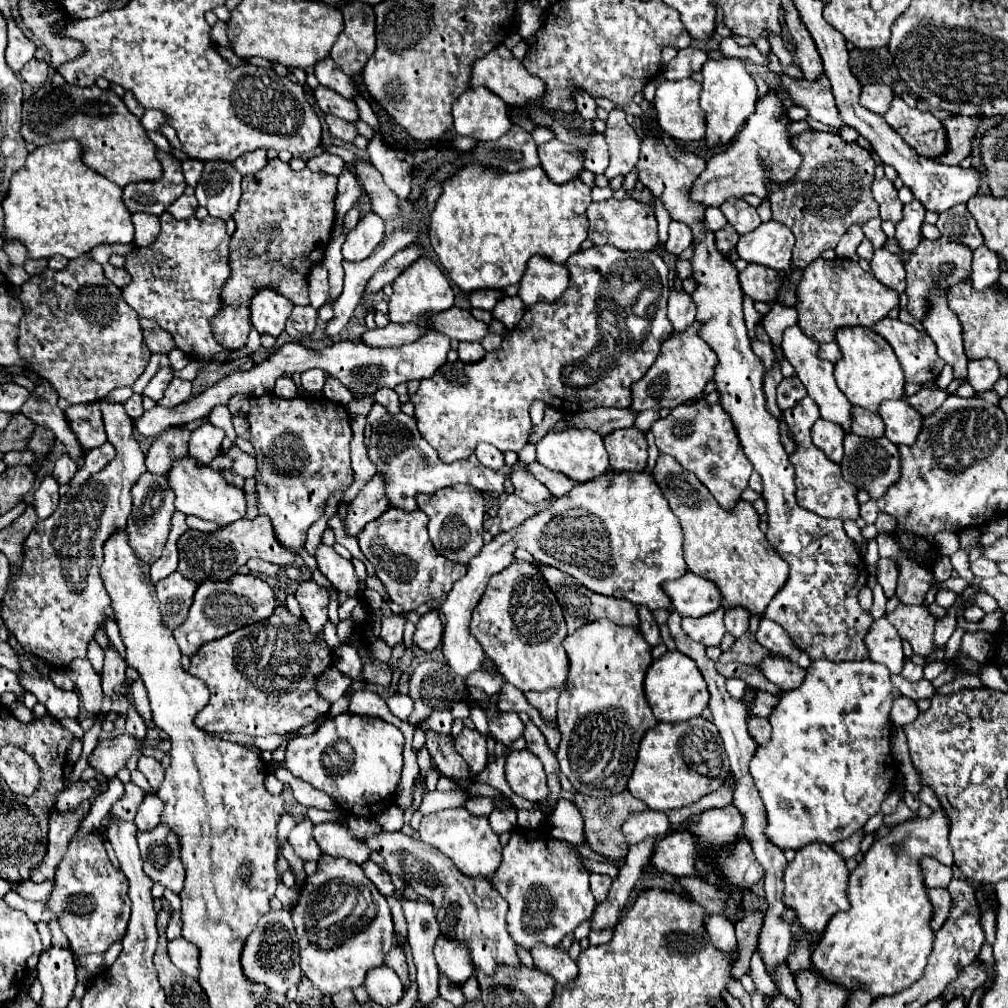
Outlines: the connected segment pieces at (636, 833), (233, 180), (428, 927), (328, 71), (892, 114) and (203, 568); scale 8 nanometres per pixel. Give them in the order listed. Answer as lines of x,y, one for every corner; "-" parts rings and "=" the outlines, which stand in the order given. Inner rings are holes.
651,809
631,815
623,825
623,833
631,845
645,841
649,837
663,837
667,831
669,831
667,815
665,813
653,813
=
205,161
201,181
195,187
195,197
209,215
231,219
241,197
241,173
227,161
=
403,901
403,911
407,919
407,941
417,967
419,1001
431,1001
439,995
439,969
433,957
433,945
439,937
437,917
431,905
421,901
=
331,57
317,61
313,73
315,73
317,81
319,81
323,87
333,89
333,91
337,91
339,95
343,95
343,97
347,97
347,99
353,99
353,95
357,93
357,87
355,87
355,83
353,83
353,79
347,77
347,75
335,65
335,61
333,61
=
895,95
883,117
919,155
935,159
945,153
945,129
933,113
909,107
899,95
=
259,515
257,519
239,519
233,525
221,527
213,533
201,533
201,531
187,531
179,543
179,571
197,581
225,581
237,573
241,565
245,565
249,559
259,557
263,561
275,563
275,565
293,565
295,563
295,553
289,553
277,537
273,537
273,525
269,517

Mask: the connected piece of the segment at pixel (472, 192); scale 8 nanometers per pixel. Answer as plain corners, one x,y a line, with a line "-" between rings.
467,165
445,183
443,195
437,199
429,225
431,247
439,255
449,279
461,291
471,293
477,289
503,289
519,283
523,277
523,267
533,255
541,255
563,265
573,253
577,253
589,231
589,221
585,215
589,203
591,189
581,179
557,185
549,181
541,167
531,167
517,173
497,173
485,169
483,165

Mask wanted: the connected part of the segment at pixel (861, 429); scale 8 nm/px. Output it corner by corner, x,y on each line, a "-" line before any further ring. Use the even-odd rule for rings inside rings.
861,407
851,409
851,433
861,437
881,437
885,431
885,425
877,413
871,413

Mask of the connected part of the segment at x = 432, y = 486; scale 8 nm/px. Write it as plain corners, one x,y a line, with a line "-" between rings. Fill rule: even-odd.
385,413
377,425
373,425
371,431
371,447
367,449
371,461
377,465
377,471
385,471
387,475
387,487
385,493
391,501
391,507
401,507
401,509
417,509
415,495
417,493
435,493
439,489
451,487
455,483
467,483
477,487
483,497
485,497
485,511
491,509
491,501
499,499
503,495
503,483
509,479
511,465
503,465
499,471
493,471
477,461
477,457
469,457
465,461
455,461
455,463
443,463
437,457
437,451
421,437
417,431
415,419
405,415
405,413
395,413
389,415

